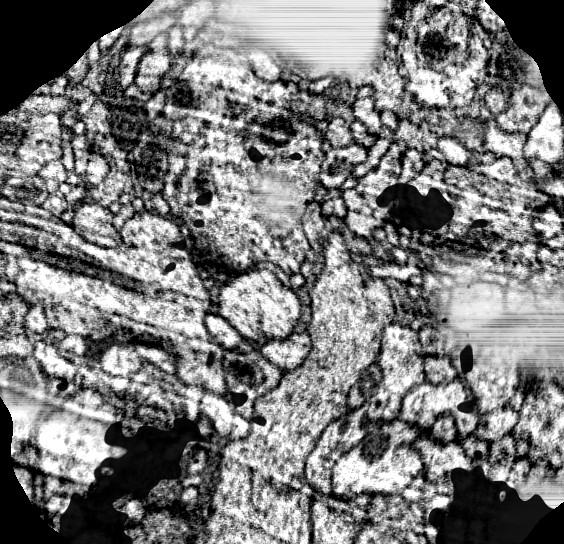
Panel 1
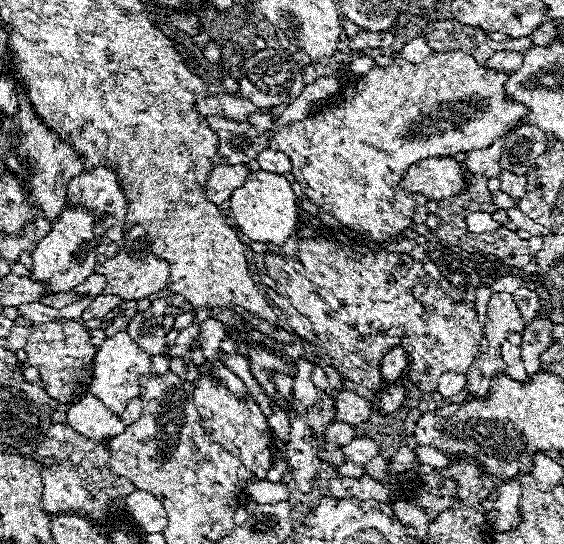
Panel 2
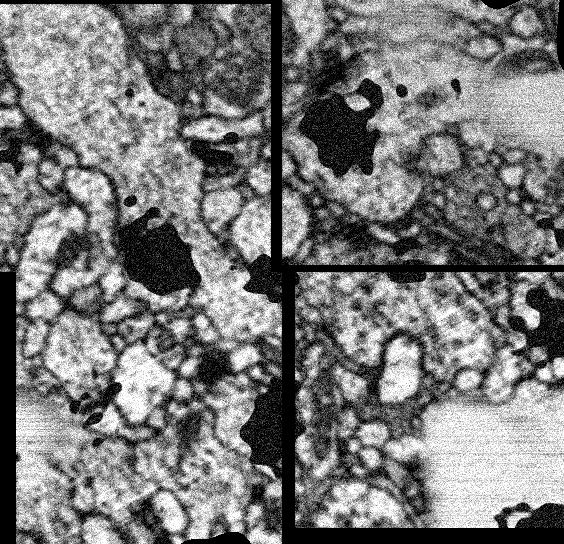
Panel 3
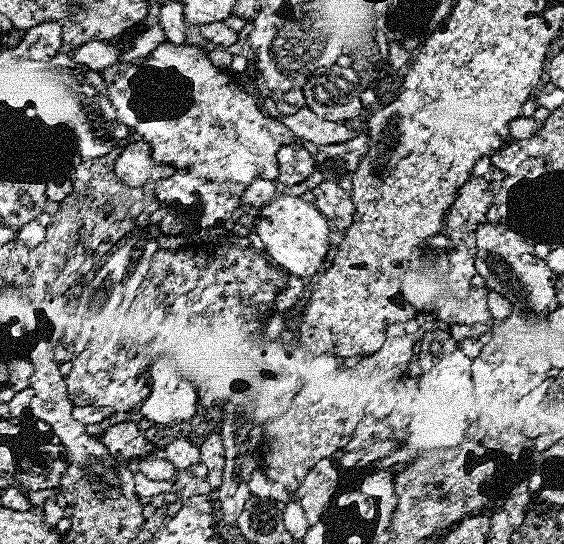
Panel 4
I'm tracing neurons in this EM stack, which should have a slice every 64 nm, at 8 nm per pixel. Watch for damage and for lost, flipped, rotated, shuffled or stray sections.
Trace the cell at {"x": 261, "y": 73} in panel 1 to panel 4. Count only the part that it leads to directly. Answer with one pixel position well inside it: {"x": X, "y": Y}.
{"x": 83, "y": 413}

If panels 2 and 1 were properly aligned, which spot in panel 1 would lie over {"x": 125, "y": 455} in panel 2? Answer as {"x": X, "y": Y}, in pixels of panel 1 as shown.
{"x": 521, "y": 259}

